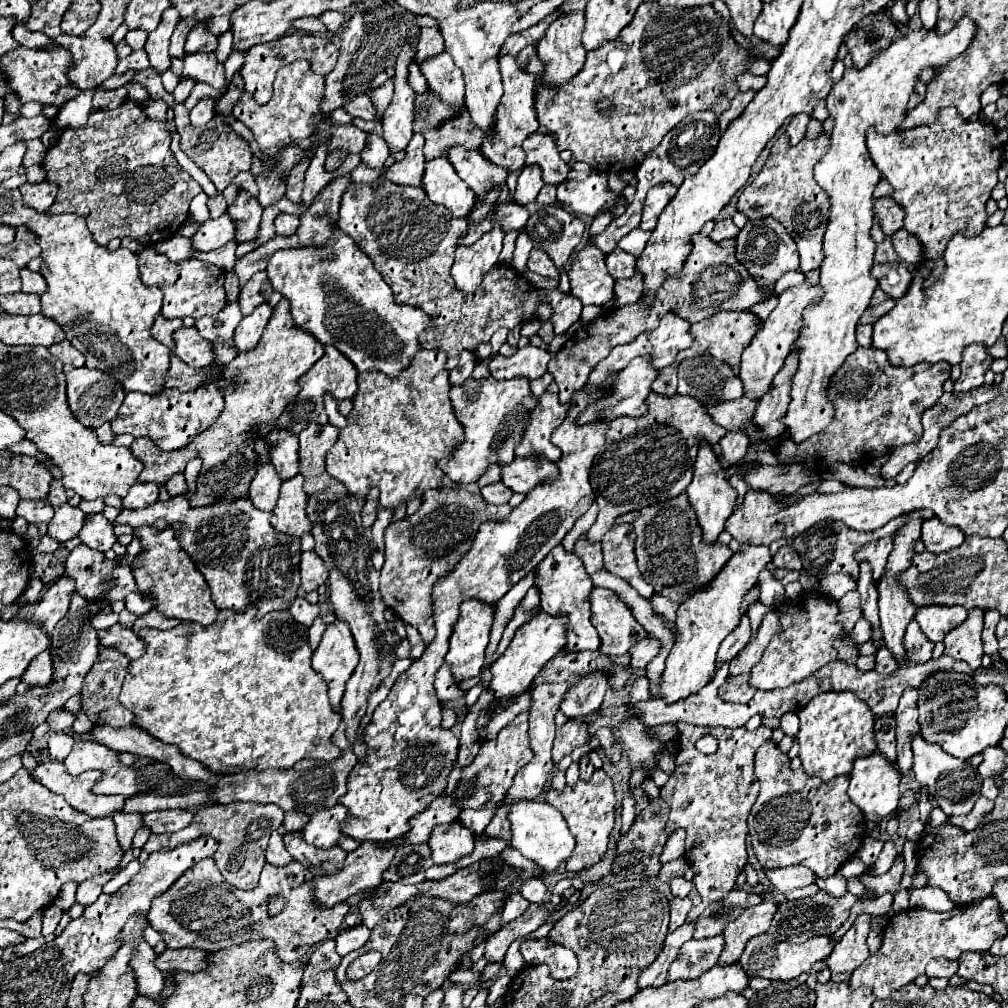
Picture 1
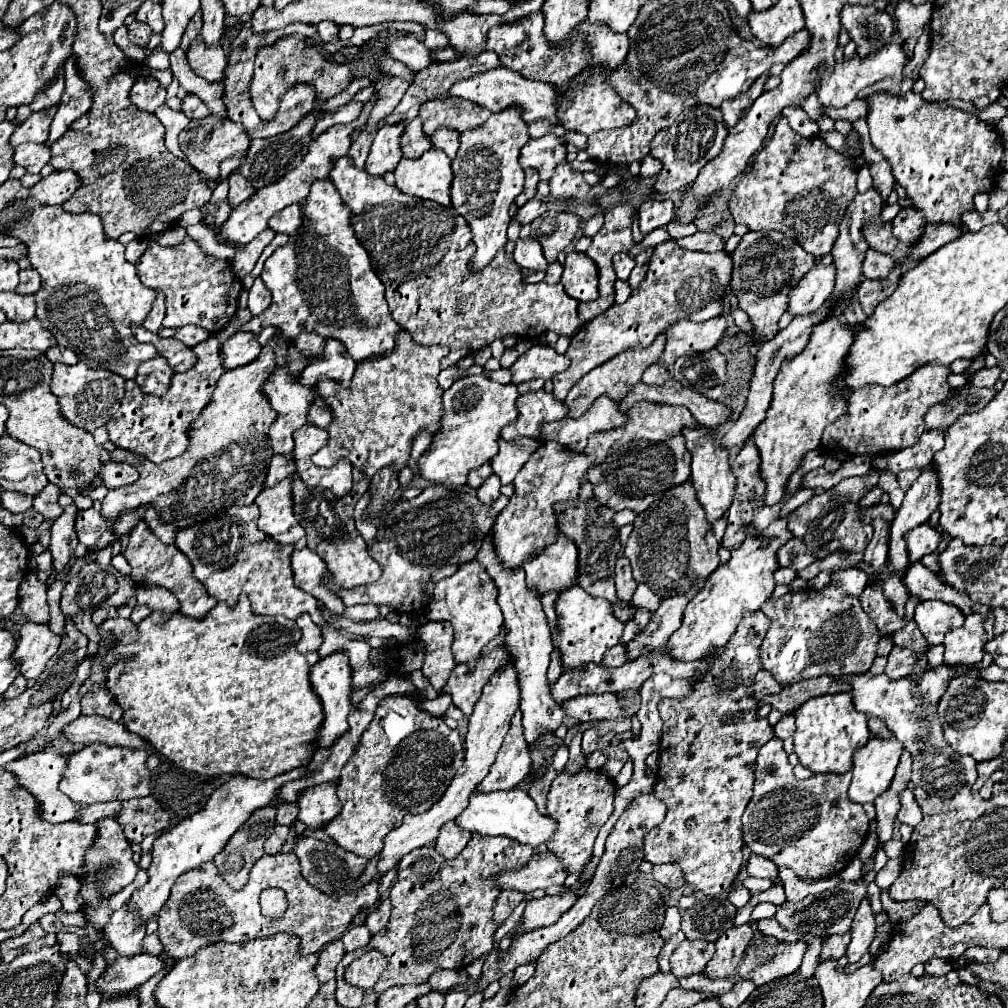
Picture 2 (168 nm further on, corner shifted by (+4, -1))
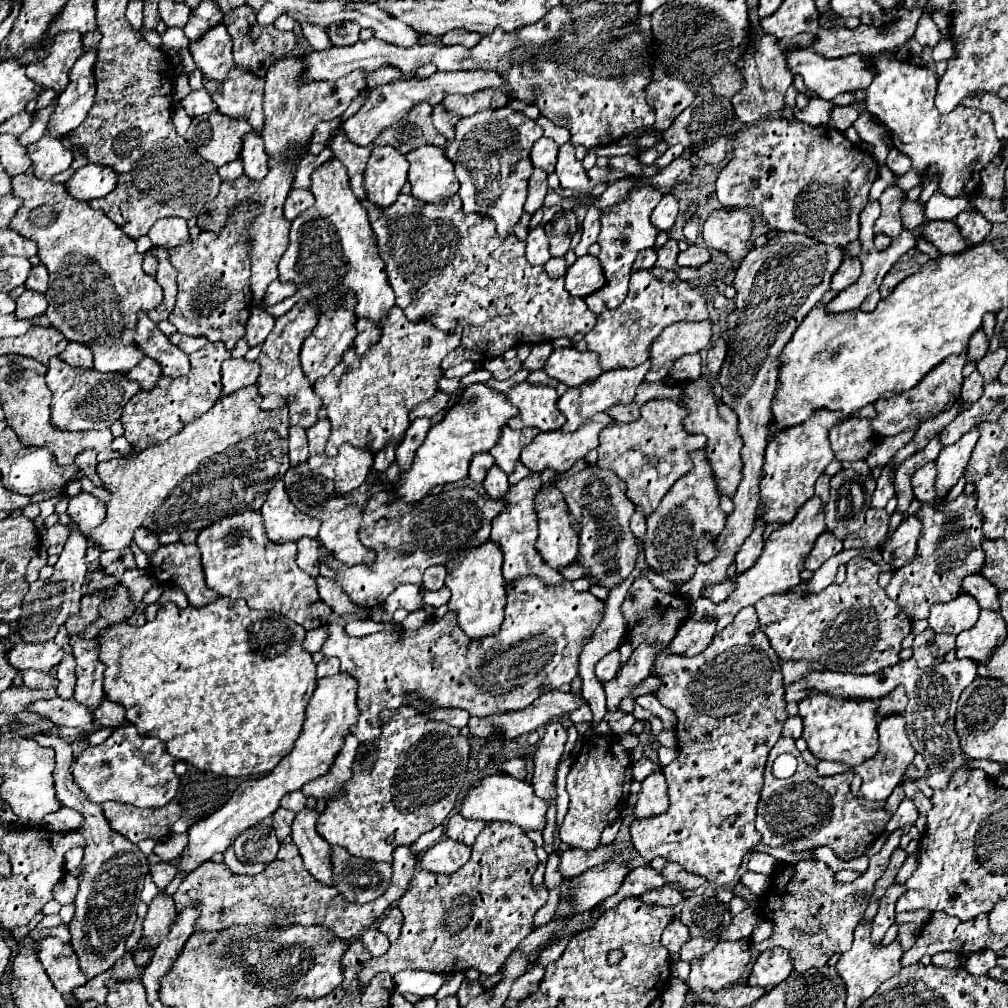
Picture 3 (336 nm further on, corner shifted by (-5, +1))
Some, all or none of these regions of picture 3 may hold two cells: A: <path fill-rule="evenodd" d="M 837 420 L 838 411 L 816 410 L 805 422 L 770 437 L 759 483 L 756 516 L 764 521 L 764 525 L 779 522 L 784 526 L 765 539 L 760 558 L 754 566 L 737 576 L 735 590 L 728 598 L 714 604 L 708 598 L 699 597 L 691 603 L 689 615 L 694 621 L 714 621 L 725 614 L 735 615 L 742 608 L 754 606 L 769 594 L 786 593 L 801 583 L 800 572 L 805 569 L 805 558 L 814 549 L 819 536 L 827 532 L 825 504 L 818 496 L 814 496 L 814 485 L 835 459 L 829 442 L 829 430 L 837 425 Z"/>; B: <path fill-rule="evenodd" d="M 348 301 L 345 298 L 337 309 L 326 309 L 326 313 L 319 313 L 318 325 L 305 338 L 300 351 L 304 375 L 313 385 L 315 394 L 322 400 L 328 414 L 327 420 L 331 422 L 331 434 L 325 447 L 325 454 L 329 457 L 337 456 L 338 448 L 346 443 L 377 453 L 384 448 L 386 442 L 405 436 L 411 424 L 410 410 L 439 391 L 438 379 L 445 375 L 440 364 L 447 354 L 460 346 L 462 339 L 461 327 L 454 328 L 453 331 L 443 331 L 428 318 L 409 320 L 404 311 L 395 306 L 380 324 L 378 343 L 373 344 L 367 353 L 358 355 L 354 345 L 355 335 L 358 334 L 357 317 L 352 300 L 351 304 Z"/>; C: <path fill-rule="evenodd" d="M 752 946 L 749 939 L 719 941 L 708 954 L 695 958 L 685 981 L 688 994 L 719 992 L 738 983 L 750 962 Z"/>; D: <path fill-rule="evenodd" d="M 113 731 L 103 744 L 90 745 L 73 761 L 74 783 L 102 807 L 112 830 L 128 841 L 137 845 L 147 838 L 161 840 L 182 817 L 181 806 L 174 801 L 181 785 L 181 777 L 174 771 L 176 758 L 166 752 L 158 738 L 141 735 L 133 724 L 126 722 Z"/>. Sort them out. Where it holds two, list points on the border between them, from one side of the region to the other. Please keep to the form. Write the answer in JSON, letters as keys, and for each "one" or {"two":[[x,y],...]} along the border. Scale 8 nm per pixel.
{"A":{"two":[[814,496],[797,511],[784,525]]},"B":{"two":[[353,343],[334,367],[313,385]]},"C":"one","D":{"two":[[173,800],[155,808],[138,807],[113,800],[102,801],[99,805]]}}

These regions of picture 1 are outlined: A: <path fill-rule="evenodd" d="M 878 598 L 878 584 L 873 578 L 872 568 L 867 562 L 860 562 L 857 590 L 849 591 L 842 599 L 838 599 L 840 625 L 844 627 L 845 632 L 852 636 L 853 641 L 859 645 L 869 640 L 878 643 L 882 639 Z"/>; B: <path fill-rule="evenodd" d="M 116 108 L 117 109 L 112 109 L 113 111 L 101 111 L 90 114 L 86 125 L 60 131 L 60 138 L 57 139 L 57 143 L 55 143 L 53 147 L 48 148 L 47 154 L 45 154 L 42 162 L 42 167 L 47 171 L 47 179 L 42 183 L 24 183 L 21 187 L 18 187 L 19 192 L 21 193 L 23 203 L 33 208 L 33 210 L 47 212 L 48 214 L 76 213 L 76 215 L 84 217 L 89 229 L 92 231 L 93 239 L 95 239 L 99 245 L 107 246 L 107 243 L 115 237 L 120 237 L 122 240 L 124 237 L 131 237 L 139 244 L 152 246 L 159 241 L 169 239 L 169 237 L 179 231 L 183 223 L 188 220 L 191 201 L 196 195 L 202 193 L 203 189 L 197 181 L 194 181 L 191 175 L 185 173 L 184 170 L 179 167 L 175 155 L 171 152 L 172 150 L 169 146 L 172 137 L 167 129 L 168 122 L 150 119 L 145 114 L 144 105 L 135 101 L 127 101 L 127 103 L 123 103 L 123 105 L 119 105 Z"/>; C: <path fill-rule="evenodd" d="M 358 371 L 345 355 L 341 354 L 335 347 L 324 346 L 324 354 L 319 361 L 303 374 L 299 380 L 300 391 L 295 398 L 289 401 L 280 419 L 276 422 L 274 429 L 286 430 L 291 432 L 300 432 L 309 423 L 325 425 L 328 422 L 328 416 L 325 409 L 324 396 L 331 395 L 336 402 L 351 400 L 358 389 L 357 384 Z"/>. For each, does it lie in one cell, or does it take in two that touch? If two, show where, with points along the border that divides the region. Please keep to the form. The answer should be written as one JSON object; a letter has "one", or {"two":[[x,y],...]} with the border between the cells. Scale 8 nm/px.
{"A":{"two":[[855,590],[859,593],[863,615],[871,625],[872,639]]},"B":{"two":[[45,180],[53,182],[57,186],[54,200],[46,211]]},"C":"one"}

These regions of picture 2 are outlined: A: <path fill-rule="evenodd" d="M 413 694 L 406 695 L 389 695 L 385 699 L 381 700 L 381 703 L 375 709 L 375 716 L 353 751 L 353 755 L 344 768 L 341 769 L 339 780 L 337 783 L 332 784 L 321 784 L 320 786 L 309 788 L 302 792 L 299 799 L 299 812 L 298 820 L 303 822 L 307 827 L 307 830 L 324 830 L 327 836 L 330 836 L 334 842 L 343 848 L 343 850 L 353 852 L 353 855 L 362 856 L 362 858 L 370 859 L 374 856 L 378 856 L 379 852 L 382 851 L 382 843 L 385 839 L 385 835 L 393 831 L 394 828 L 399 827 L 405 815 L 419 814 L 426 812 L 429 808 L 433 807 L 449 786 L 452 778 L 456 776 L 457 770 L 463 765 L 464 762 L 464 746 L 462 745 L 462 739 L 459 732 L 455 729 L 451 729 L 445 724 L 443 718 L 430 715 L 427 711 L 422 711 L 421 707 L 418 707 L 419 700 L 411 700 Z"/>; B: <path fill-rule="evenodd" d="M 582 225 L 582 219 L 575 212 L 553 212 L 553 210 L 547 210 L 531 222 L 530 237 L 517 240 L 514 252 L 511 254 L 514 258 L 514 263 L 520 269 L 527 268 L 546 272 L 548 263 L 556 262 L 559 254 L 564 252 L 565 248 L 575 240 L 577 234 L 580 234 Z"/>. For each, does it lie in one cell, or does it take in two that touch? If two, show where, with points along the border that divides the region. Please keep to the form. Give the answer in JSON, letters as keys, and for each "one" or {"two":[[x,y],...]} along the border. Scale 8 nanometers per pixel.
{"A":{"two":[[336,783],[335,793],[341,804],[340,812],[324,829]]},"B":{"two":[[530,237],[541,246],[542,255],[547,263]]}}

